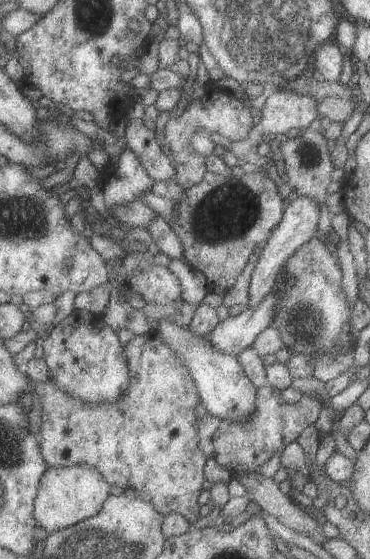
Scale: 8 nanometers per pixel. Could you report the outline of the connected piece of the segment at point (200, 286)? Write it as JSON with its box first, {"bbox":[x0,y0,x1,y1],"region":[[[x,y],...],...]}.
{"bbox":[169,260,213,307],"region":[[[172,260],[169,269],[174,269],[183,284],[183,299],[198,307],[204,304],[206,295],[213,291],[209,278],[202,271],[196,270],[188,261]]]}

